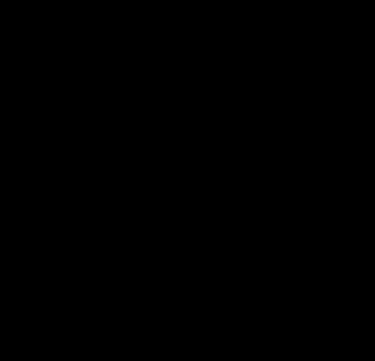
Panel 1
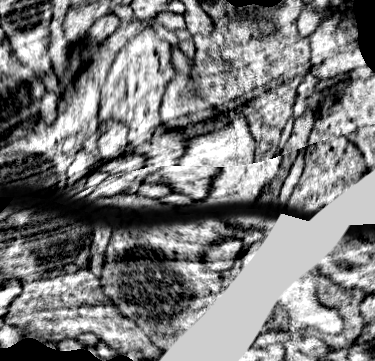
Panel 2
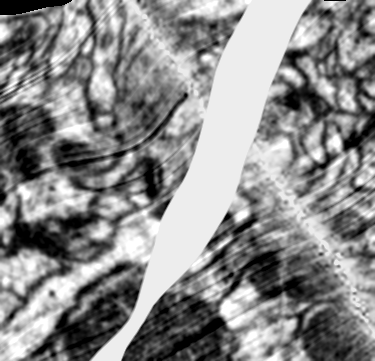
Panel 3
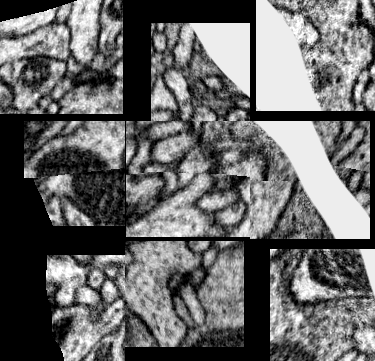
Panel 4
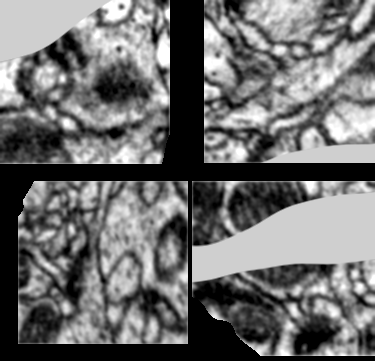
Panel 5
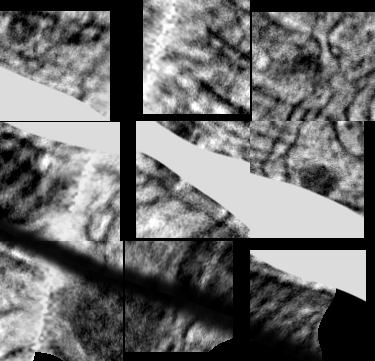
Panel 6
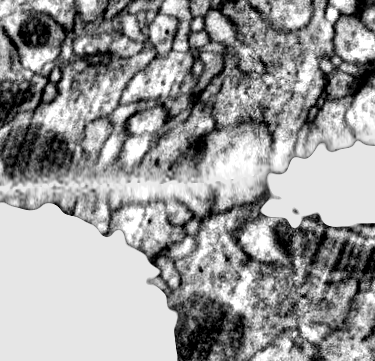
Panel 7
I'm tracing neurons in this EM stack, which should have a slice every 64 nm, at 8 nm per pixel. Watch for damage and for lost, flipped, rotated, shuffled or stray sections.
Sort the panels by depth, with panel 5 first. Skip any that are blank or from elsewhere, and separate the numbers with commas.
5, 2, 7, 4, 6, 3

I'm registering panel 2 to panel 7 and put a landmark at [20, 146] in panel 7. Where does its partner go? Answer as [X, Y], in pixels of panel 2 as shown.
[16, 168]

